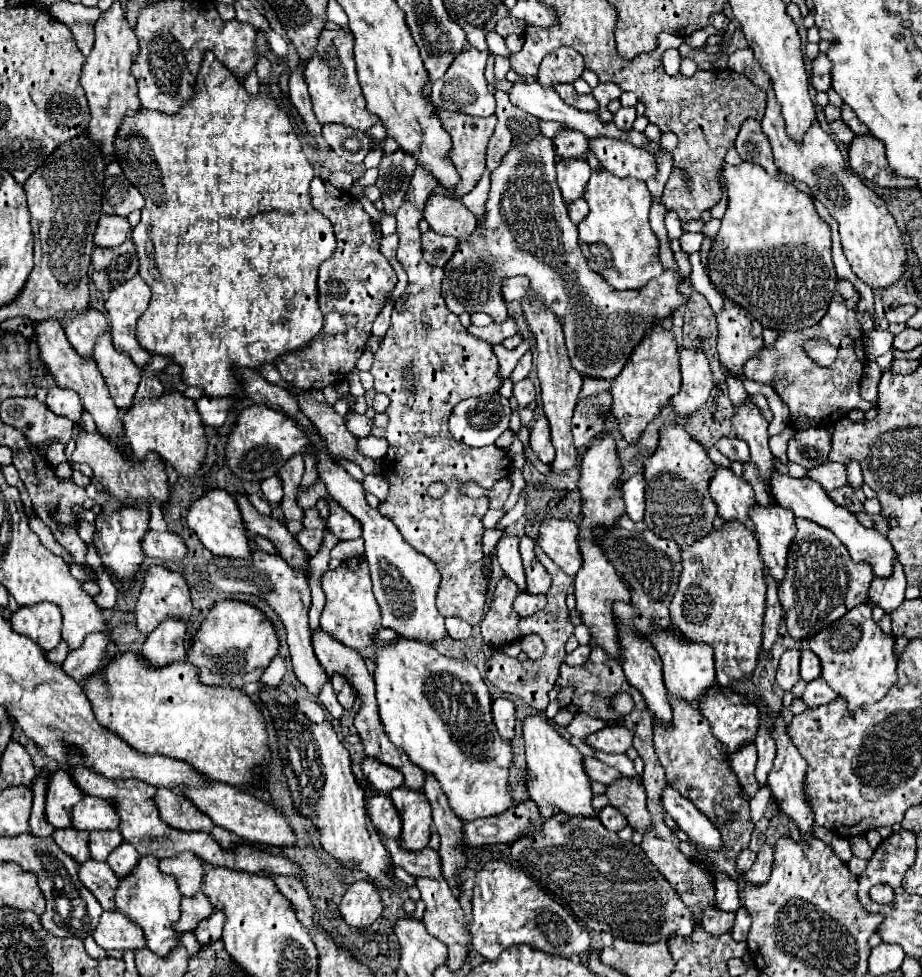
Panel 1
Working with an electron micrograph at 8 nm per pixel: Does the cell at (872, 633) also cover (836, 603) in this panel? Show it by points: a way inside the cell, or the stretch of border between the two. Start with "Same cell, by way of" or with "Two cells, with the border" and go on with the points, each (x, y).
Two cells, with the border (808, 640), (812, 636), (816, 636), (824, 628), (830, 626), (830, 624), (836, 622), (836, 620), (843, 618), (858, 604), (869, 602)

